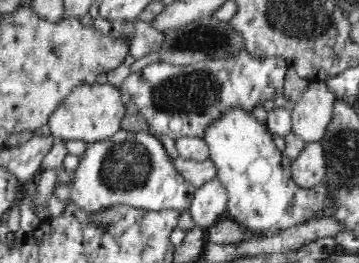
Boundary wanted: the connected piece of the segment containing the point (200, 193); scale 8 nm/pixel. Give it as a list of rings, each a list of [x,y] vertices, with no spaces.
[[[218,177],[196,188],[189,210],[196,225],[208,229],[225,218],[226,211],[227,189]]]

